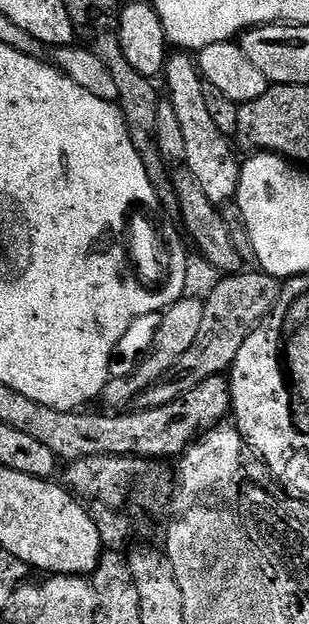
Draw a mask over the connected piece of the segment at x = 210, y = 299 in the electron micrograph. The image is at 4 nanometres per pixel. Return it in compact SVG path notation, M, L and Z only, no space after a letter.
M243 271L233 275L223 276L222 281L214 285L214 290L204 297L206 310L204 323L200 323L200 335L196 335L196 343L184 351L180 363L170 368L170 372L156 383L152 383L136 399L137 408L155 409L164 407L176 399L184 397L200 383L210 377L225 374L233 365L240 347L244 347L244 339L252 335L258 326L270 316L278 296L282 294L279 278L270 277L261 271Z

